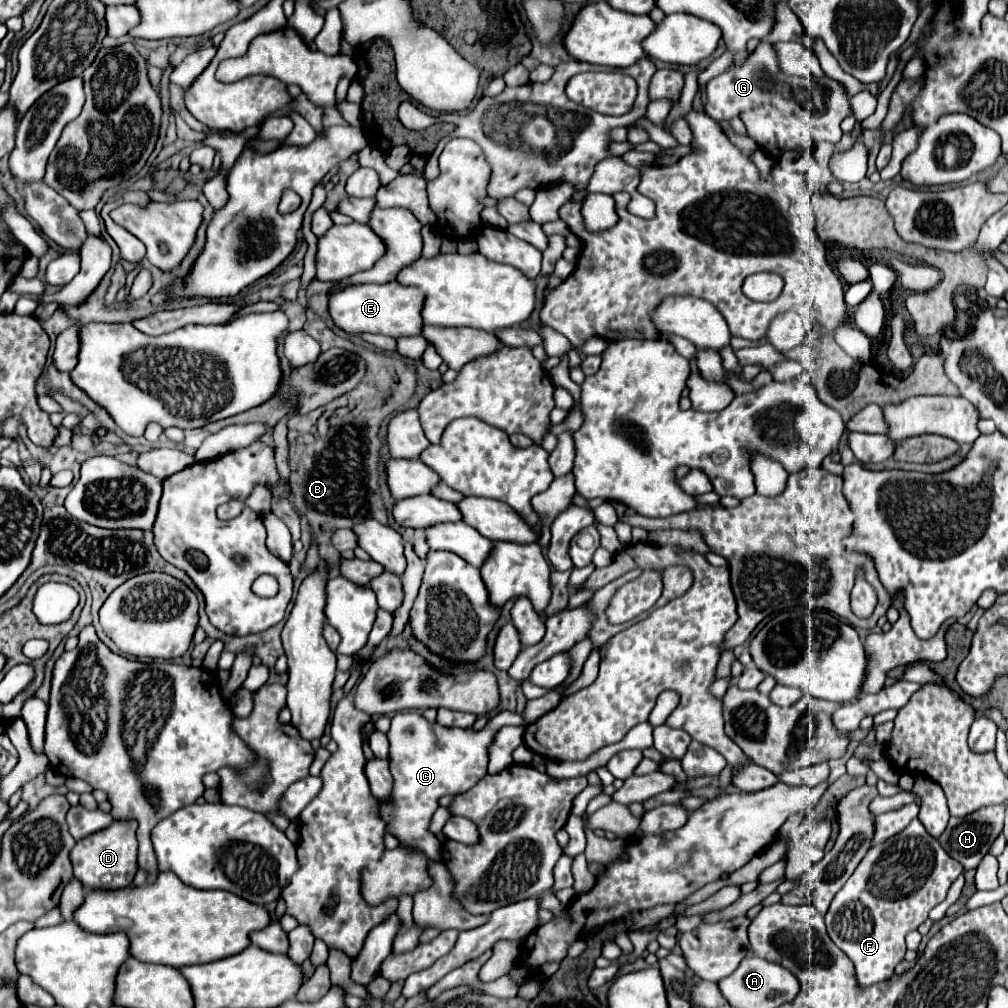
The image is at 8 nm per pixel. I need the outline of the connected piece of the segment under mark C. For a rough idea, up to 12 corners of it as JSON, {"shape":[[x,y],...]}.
{"shape":[[499,711],[481,731],[397,713],[389,727],[397,841],[443,861],[429,831],[443,795],[487,773],[489,747],[523,717]]}

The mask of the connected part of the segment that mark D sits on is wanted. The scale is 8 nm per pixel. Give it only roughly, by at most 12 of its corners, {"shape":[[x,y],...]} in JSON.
{"shape":[[135,821],[71,849],[85,889],[123,889],[137,873]]}

